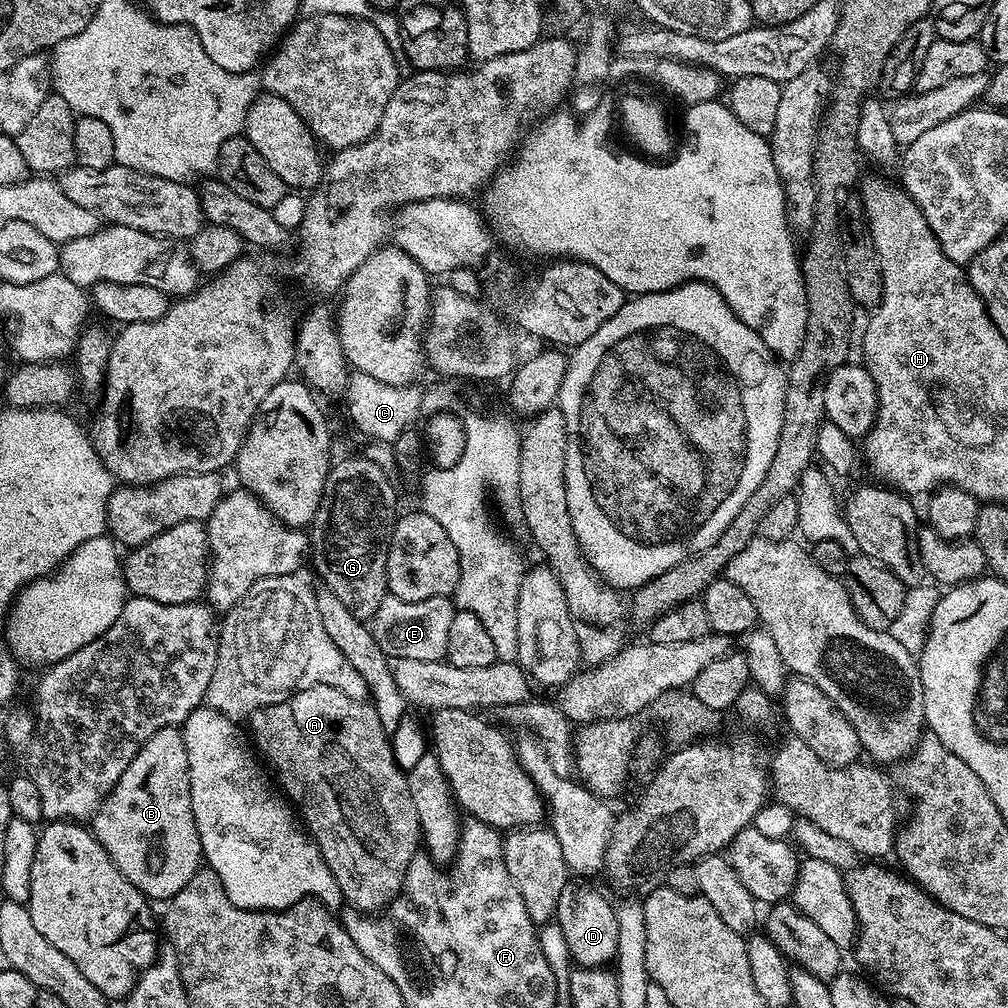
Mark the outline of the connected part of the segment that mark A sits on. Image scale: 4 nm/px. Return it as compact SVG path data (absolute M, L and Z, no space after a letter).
M319 684L280 703L256 709L248 726L253 745L276 774L277 785L291 803L300 806L299 815L338 882L341 897L364 914L374 914L391 905L403 891L405 874L422 837L407 773L396 762L395 749L376 708L369 701L342 694L336 687Z

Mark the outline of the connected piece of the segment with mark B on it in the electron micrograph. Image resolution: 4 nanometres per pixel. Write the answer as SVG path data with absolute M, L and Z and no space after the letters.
M179 727L158 730L134 754L130 766L122 770L122 778L110 790L110 794L100 803L95 816L91 817L92 833L102 842L110 854L114 866L149 901L167 902L172 899L194 874L202 867L204 851L198 838L198 826L194 822L194 810L190 806L190 766L186 762L186 742Z

